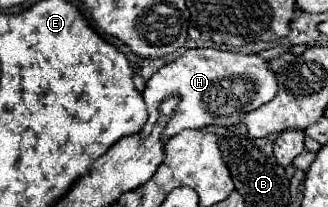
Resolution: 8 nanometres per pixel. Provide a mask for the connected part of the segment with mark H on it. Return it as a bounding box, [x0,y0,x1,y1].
[141,49,277,139]

